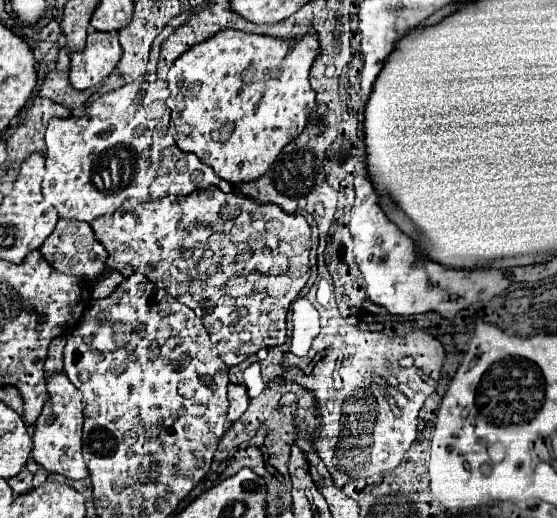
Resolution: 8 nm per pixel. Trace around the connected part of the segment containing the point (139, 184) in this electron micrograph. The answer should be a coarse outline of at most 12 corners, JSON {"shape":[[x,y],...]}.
{"shape":[[165,81],[49,121],[43,197],[93,223],[219,185],[177,149]]}

